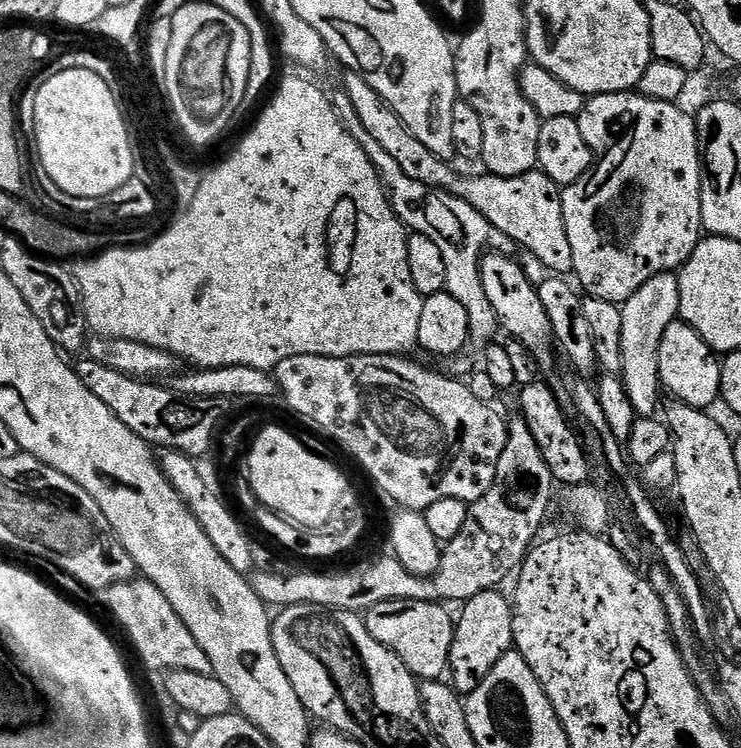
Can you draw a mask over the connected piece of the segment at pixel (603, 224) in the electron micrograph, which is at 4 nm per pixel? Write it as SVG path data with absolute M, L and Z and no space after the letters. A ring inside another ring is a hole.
M636 90L627 92L611 92L601 96L591 97L580 111L579 117L582 138L592 147L593 153L598 154L594 167L583 180L567 185L563 189L562 218L566 226L566 238L570 238L570 251L574 254L572 272L580 279L579 287L585 288L588 296L602 298L606 302L624 305L635 291L651 276L660 272L673 272L683 268L684 263L694 254L702 239L702 198L700 186L702 183L702 141L696 132L696 121L690 113L684 113L677 103L658 100L654 97L640 95Z

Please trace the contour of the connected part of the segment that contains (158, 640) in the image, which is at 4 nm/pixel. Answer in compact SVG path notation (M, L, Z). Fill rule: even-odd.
M133 578L123 580L121 584L115 584L113 588L107 589L108 608L116 615L118 623L124 627L126 635L132 639L132 644L136 647L136 652L152 668L164 668L163 670L190 670L198 674L212 675L210 658L206 658L206 650L194 642L194 634L182 618L174 612L174 606L154 586L150 580L143 578Z

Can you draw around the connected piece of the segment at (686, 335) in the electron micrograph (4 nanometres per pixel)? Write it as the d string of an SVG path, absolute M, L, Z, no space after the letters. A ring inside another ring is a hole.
M677 318L666 328L666 332L662 335L660 350L660 382L667 391L668 388L672 391L671 395L675 399L695 408L704 409L715 399L720 398L720 365L717 353L712 351L710 345L689 324Z

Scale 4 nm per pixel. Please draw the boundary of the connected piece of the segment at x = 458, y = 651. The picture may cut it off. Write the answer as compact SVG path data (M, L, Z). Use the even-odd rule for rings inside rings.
M493 590L474 594L474 598L463 601L464 608L458 612L455 621L456 633L454 642L450 646L450 658L448 667L450 669L450 683L461 697L467 698L498 666L498 658L502 658L508 652L513 651L514 641L512 638L512 604L503 596L503 591Z

